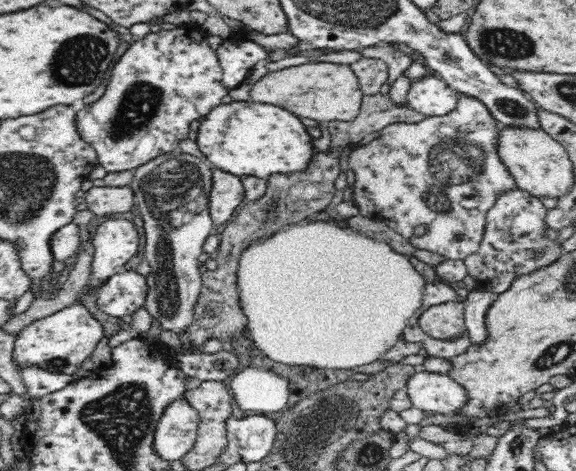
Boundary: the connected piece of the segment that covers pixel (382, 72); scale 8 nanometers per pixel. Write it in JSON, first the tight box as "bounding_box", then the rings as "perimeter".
{"bounding_box":[348,57,388,96],"perimeter":[[[362,57],[348,66],[358,77],[358,82],[364,96],[380,93],[381,85],[387,81],[388,76],[388,67],[383,60]]]}

